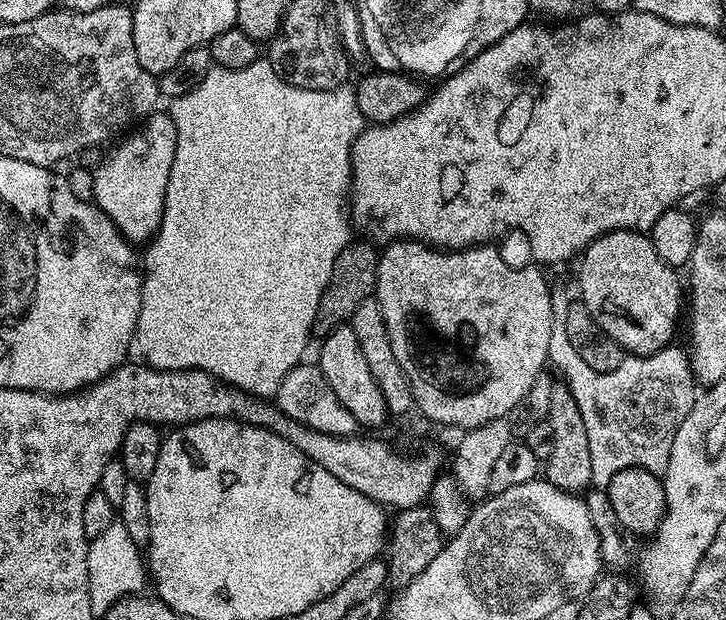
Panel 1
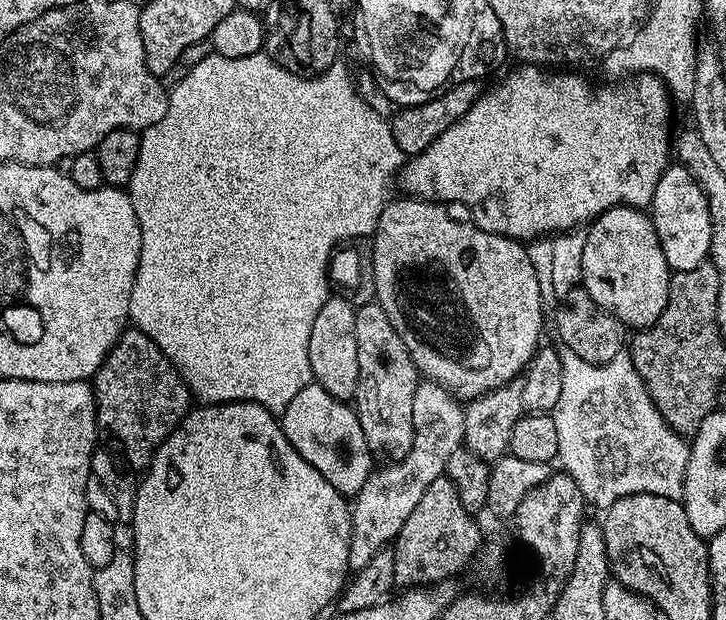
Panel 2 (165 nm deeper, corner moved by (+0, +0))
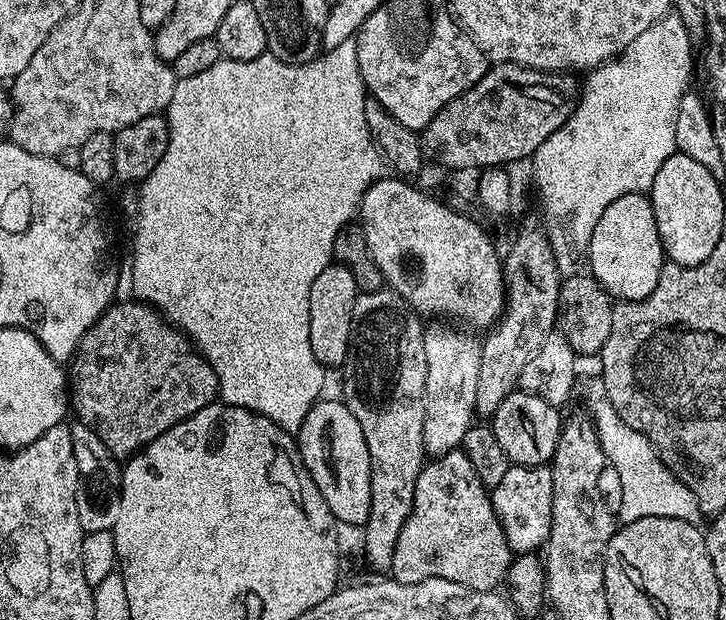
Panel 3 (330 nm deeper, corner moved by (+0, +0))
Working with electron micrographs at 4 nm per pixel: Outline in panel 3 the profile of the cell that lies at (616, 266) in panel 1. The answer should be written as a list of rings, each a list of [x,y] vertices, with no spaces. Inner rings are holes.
[[[643,192],[622,194],[606,206],[588,243],[587,267],[590,275],[617,301],[641,300],[658,286],[662,266],[666,262],[664,247],[658,238],[658,222],[654,222],[652,201]]]

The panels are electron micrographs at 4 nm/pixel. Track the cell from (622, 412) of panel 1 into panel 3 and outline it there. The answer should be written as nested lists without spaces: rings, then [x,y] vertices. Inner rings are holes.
[[[596,380],[591,386],[586,394],[586,402],[586,410],[598,434],[605,461],[619,478],[620,502],[616,505],[617,519],[621,523],[628,523],[638,521],[639,518],[668,517],[699,525],[704,515],[694,492],[661,462],[656,448],[640,431],[626,425],[625,420],[609,402],[608,396],[604,394],[601,381]]]

